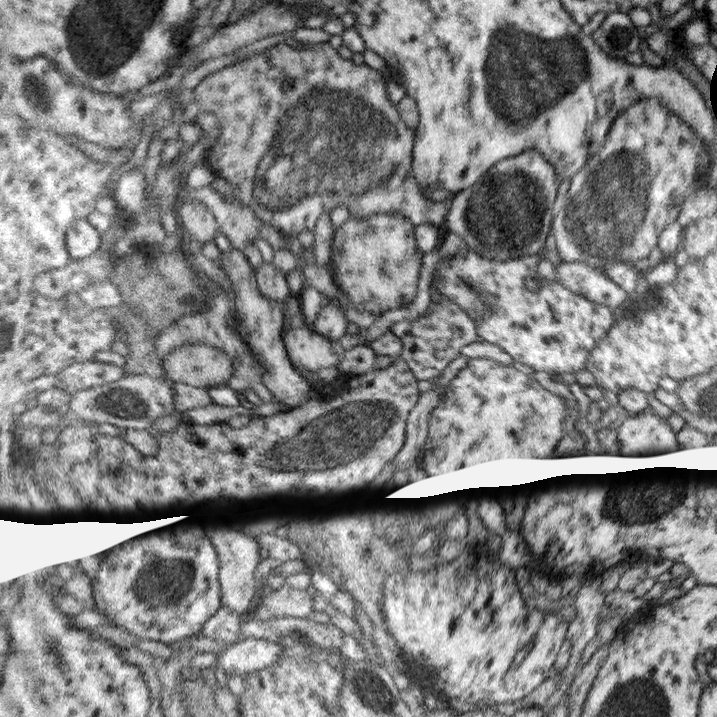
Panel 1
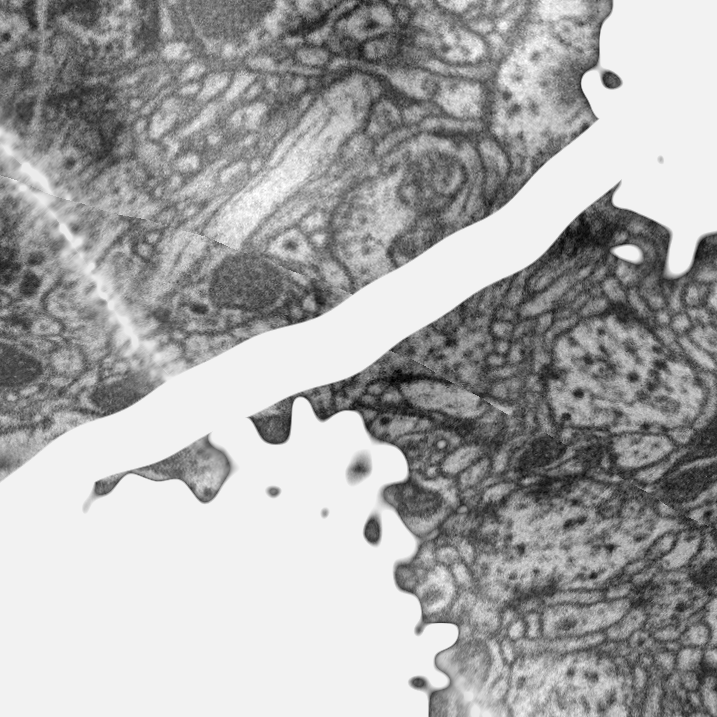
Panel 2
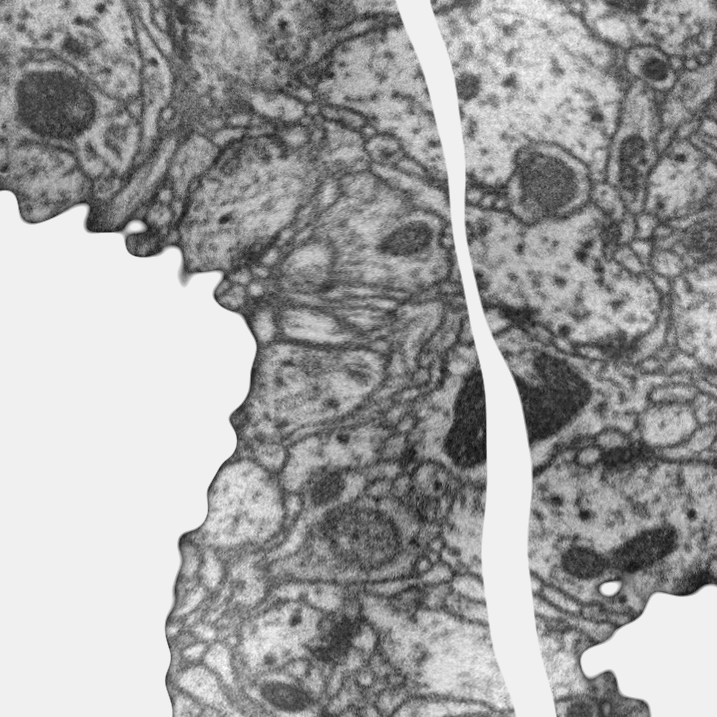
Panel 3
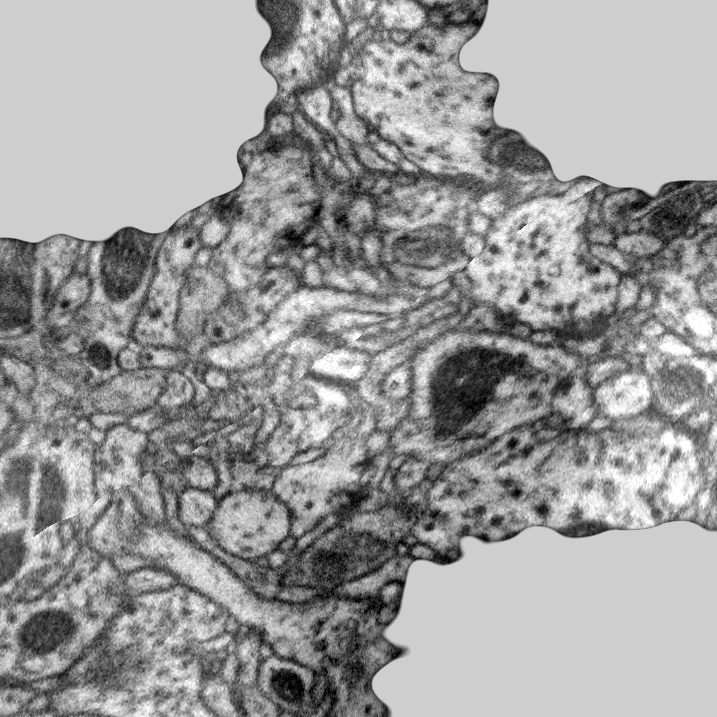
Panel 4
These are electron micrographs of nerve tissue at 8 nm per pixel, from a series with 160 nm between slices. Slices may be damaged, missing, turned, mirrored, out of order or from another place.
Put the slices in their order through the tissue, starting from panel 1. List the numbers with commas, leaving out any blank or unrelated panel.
1, 3, 4, 2

